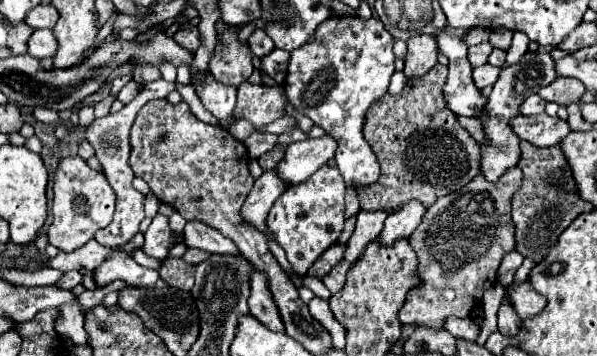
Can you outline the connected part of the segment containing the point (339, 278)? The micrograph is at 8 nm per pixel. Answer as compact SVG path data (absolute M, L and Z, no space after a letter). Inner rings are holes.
M341 261L339 265L335 265L335 267L329 271L327 277L323 277L325 287L327 287L333 295L343 289L343 285L345 285L345 275L347 275L349 269L351 269L351 263L349 263L349 261Z

